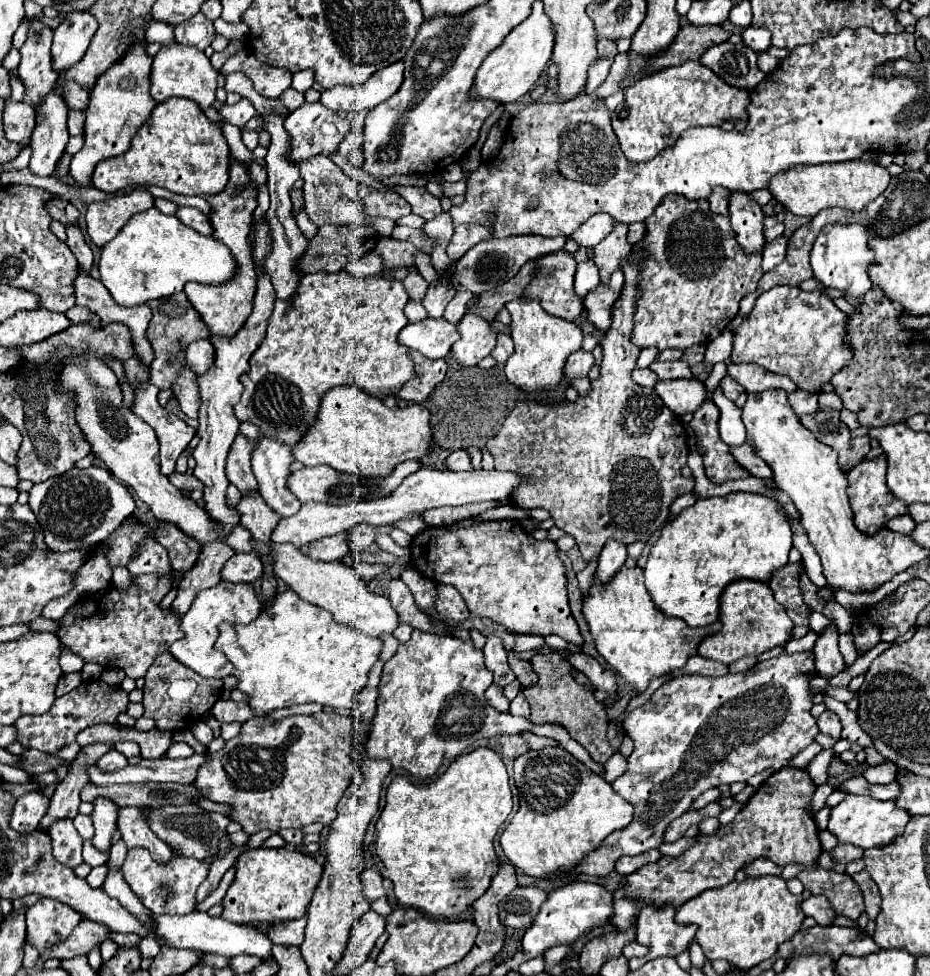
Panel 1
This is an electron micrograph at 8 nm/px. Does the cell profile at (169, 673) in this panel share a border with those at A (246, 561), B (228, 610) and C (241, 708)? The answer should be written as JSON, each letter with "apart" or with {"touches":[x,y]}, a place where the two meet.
{"A":"apart","B":{"touches":[191,668]},"C":{"touches":[214,703]}}

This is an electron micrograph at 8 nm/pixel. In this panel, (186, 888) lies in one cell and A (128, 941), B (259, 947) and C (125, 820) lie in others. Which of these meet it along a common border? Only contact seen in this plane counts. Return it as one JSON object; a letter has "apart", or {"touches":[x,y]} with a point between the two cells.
{"A":"apart","B":{"touches":[174,914]},"C":{"touches":[150,854]}}

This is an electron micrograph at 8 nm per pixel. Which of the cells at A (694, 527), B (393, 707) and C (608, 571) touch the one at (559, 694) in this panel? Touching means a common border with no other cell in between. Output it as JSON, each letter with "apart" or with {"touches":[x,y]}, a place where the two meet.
{"A":"apart","B":{"touches":[569,735]},"C":"apart"}

